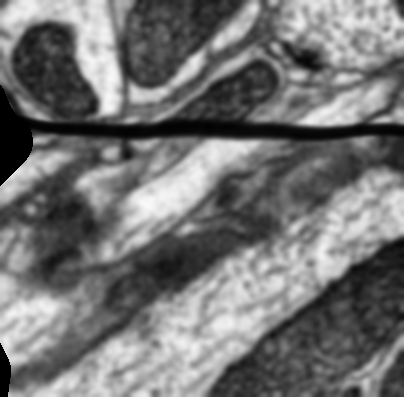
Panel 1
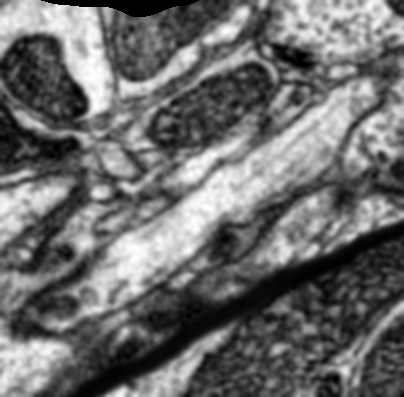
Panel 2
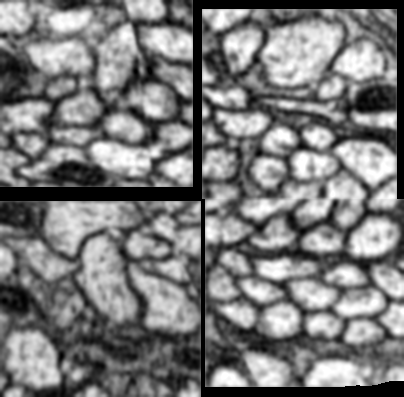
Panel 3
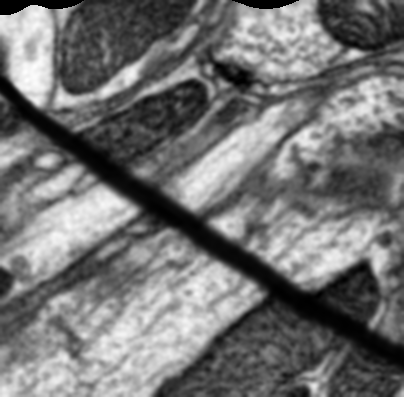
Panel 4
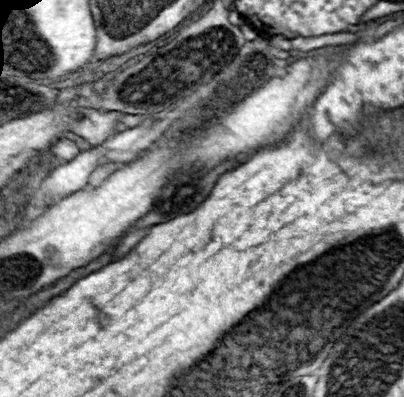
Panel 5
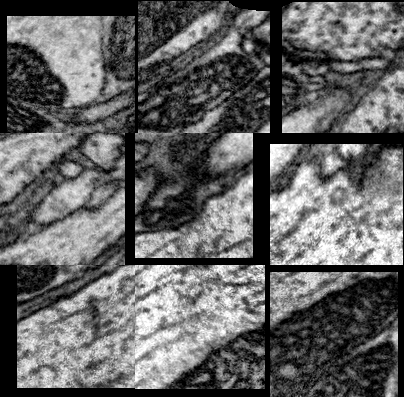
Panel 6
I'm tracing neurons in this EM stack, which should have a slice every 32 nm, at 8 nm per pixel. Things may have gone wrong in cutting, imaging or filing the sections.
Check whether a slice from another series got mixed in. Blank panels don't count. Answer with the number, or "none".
3

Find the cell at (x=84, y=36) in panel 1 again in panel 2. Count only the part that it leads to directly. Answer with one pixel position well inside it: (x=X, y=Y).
(x=49, y=50)

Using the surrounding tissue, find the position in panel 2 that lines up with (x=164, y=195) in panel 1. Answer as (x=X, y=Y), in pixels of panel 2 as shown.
(x=160, y=242)

